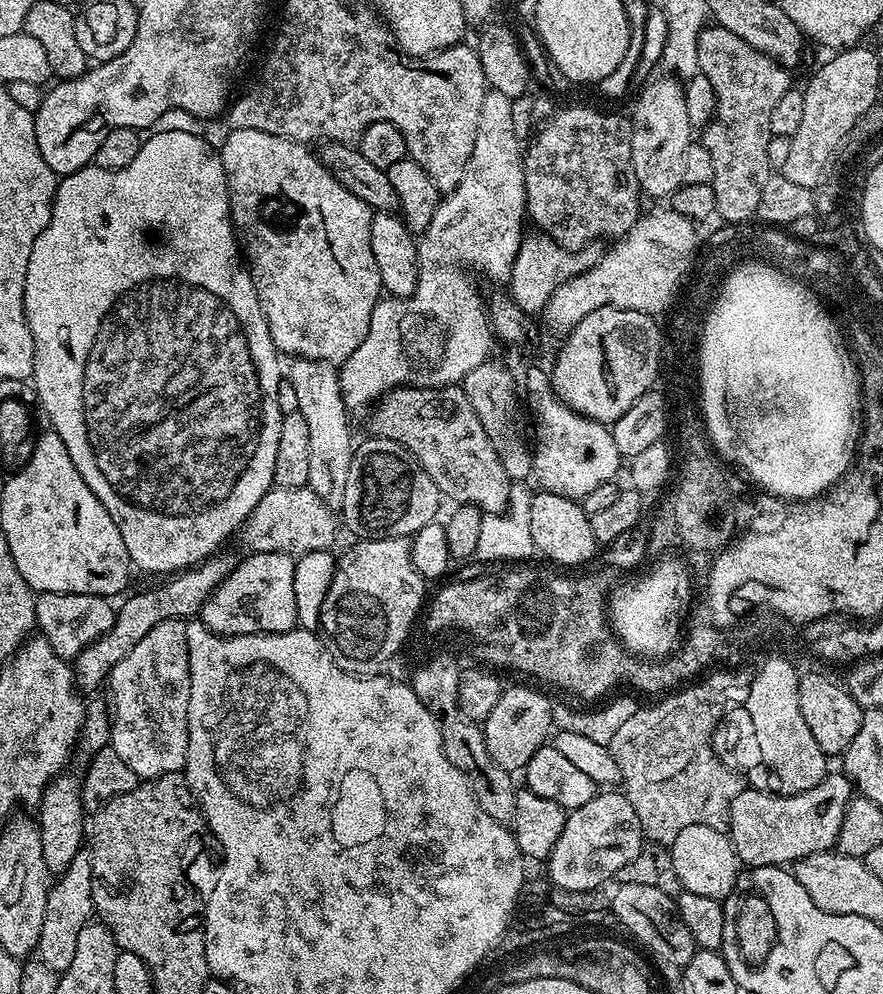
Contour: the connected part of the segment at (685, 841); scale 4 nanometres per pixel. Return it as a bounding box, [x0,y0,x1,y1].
[670,826,742,901]

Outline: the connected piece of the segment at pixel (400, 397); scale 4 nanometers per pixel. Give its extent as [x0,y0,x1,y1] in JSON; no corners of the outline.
[371,386,513,514]

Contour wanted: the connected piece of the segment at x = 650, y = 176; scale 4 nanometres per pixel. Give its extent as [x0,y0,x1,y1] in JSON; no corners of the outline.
[630,74,694,197]

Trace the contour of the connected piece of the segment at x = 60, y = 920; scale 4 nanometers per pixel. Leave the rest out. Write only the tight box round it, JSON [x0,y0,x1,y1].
[36,850,93,974]

